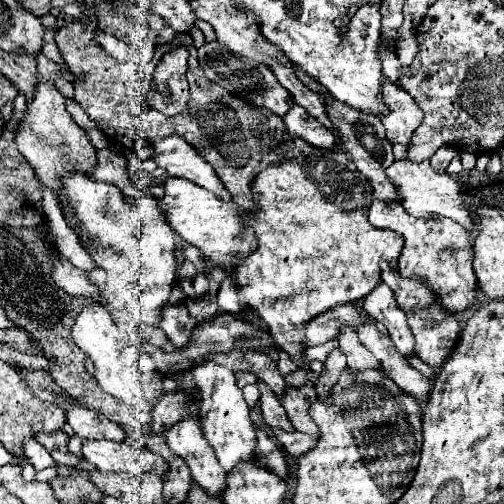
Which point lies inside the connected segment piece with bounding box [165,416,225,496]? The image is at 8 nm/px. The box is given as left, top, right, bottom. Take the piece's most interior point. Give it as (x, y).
(185, 438)

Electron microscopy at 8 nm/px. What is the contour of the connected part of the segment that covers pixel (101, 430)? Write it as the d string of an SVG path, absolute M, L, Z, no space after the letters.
M59 392L53 394L55 396L55 404L59 408L65 410L67 422L71 424L73 432L77 436L81 436L83 440L125 440L125 432L123 428L119 428L119 424L107 420L107 416L99 416L99 412L87 408L81 400Z

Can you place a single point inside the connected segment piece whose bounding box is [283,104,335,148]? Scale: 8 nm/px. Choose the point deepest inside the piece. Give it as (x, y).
(298, 123)

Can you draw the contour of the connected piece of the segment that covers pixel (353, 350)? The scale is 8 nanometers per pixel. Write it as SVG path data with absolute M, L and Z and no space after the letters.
M347 324L341 326L335 340L339 342L339 350L347 356L347 366L353 372L363 372L367 368L381 368L377 358L373 358L371 352L367 352L367 348L357 340L357 334L355 330L351 330L351 326Z

